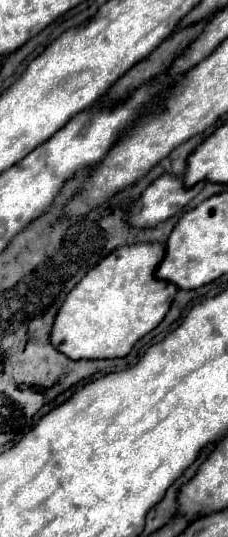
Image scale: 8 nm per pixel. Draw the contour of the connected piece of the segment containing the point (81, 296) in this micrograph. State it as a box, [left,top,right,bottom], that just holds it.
[51,242,179,360]

